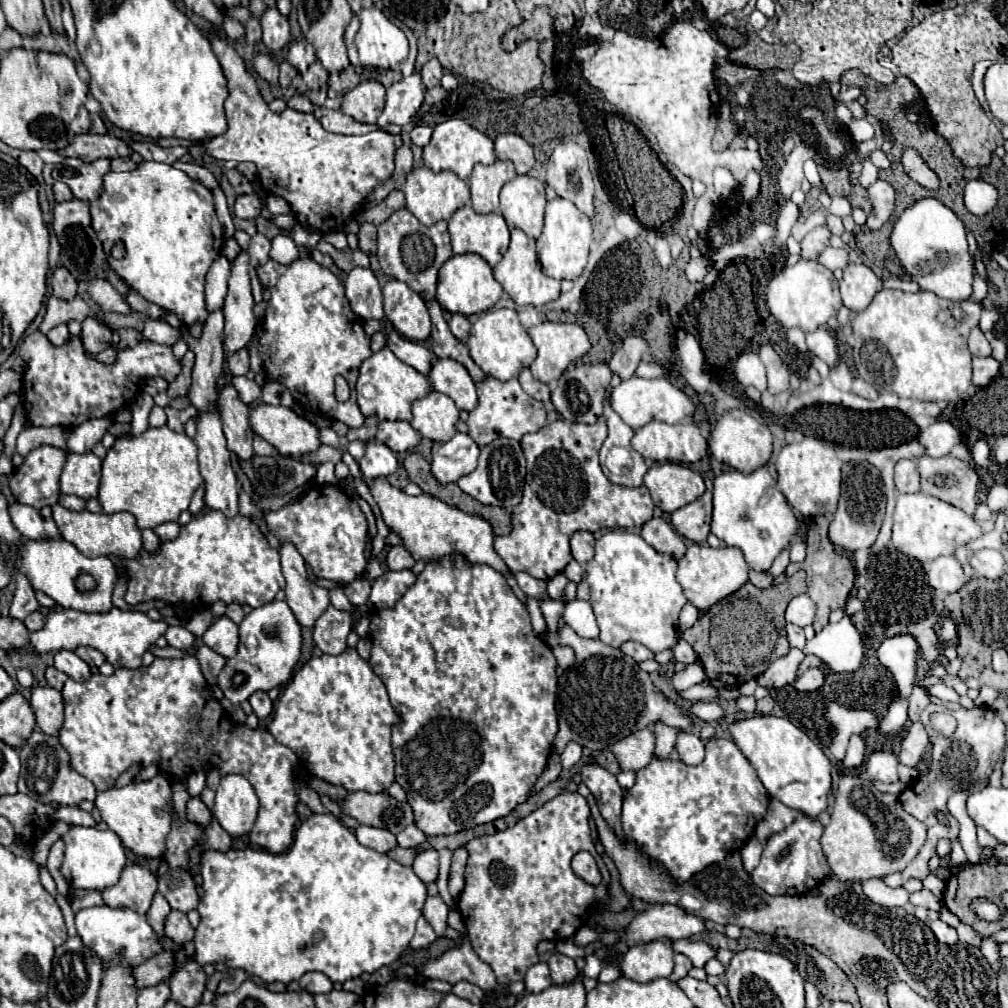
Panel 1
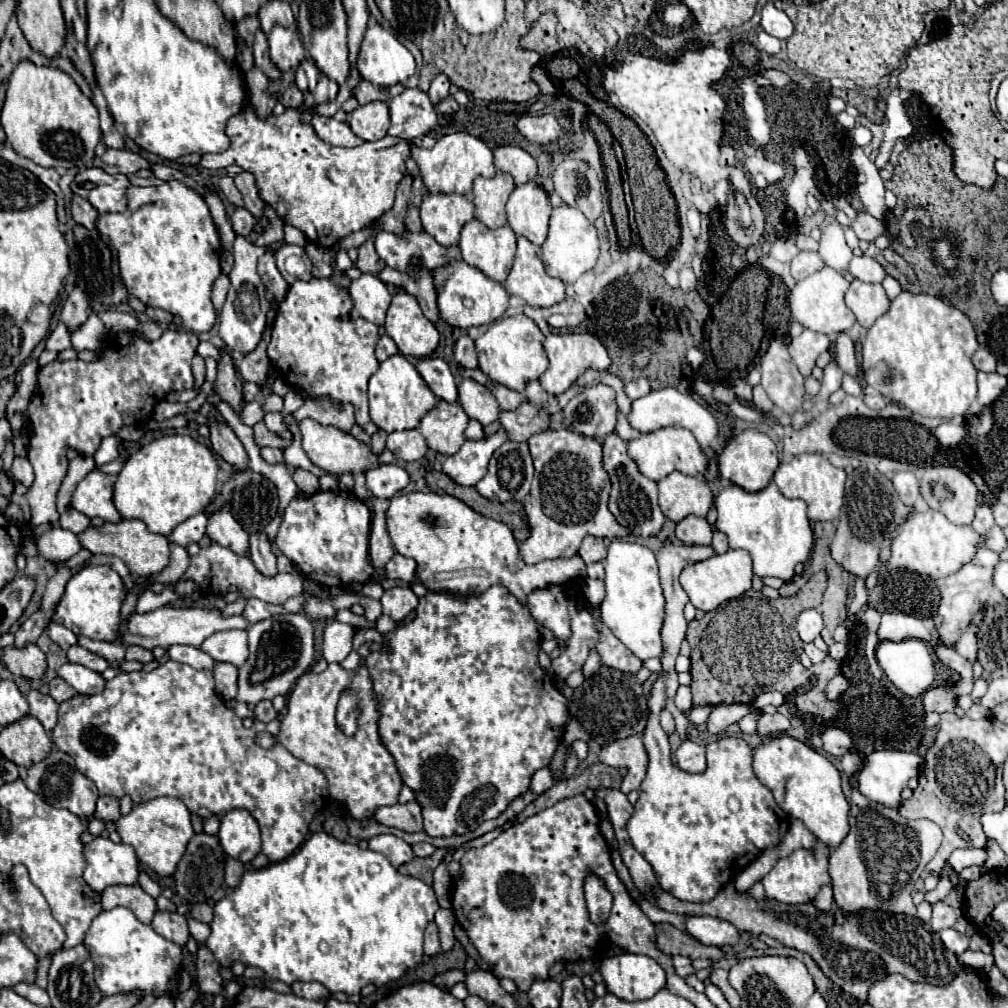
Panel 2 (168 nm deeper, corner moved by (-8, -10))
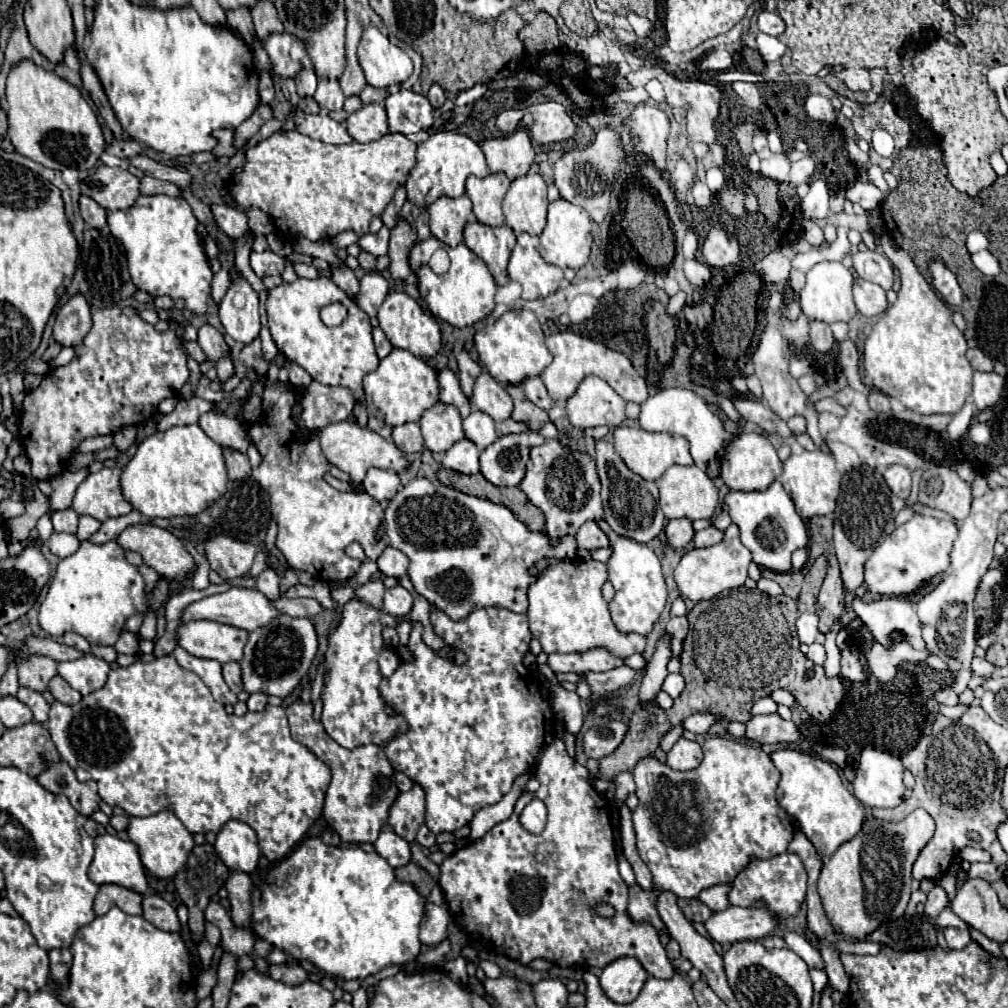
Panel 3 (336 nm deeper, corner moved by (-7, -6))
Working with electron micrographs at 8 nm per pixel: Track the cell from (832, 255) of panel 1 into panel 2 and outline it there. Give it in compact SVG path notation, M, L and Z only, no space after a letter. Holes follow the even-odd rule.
M868 255L854 257L854 259L850 261L848 271L850 271L856 279L860 279L860 281L864 281L864 283L882 283L884 277L886 277L884 267L882 267L876 259L872 259L872 257L868 257Z

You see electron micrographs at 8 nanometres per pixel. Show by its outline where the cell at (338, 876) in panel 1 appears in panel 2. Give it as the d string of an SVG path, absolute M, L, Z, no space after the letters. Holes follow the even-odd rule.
M314 833L294 855L290 855L288 859L280 861L280 863L270 863L264 869L248 869L242 875L242 883L236 889L228 889L226 897L222 901L216 903L214 907L214 921L210 923L210 937L206 939L208 949L212 949L212 953L216 955L216 959L220 961L222 967L230 967L234 961L242 961L244 965L254 965L264 969L266 977L270 979L280 979L288 985L292 985L294 981L318 981L322 983L328 991L332 993L360 993L360 989L368 983L374 985L384 985L388 981L394 981L398 977L402 977L408 969L416 967L422 961L422 943L424 943L424 929L426 925L434 919L434 913L438 911L438 901L434 895L434 889L428 887L426 883L422 883L416 877L404 877L400 875L384 855L370 851L370 849L360 849L358 845L352 843L342 843L336 837L328 835L328 833Z

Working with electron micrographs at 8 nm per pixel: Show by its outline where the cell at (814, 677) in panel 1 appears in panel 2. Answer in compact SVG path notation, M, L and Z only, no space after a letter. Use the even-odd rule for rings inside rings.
M836 675L830 683L828 683L828 697L832 699L838 699L846 689L848 689L850 681L844 677L844 675Z

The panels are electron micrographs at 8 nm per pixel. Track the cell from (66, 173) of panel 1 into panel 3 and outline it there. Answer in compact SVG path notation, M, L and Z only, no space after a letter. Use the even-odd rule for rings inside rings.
M101 165L81 181L81 193L95 199L103 209L129 209L139 195L139 179L125 169Z

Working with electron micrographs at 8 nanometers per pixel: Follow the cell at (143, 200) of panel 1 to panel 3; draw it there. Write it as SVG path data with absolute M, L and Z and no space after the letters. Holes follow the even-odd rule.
M139 195L135 205L127 211L113 211L107 213L107 223L111 235L117 237L127 253L127 267L131 281L137 289L147 291L151 297L171 297L173 301L183 299L185 307L195 315L207 313L207 299L211 295L211 279L213 271L209 267L209 259L203 249L203 241L197 233L197 217L193 215L191 207L183 197L169 197L169 195Z

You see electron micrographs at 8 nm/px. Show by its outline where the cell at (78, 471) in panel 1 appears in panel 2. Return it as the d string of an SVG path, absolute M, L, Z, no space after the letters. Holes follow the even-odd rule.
M90 471L78 485L72 495L72 507L86 517L100 517L110 523L118 523L122 515L112 503L114 477L98 471Z

